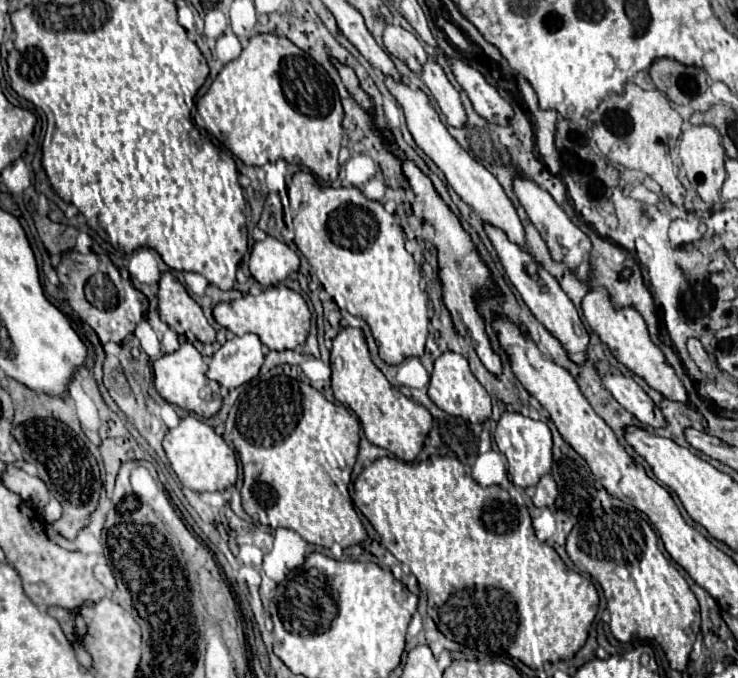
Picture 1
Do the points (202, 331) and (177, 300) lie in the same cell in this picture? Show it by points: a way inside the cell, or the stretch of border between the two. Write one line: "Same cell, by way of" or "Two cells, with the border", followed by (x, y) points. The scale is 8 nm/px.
Same cell, by way of (183, 297)

